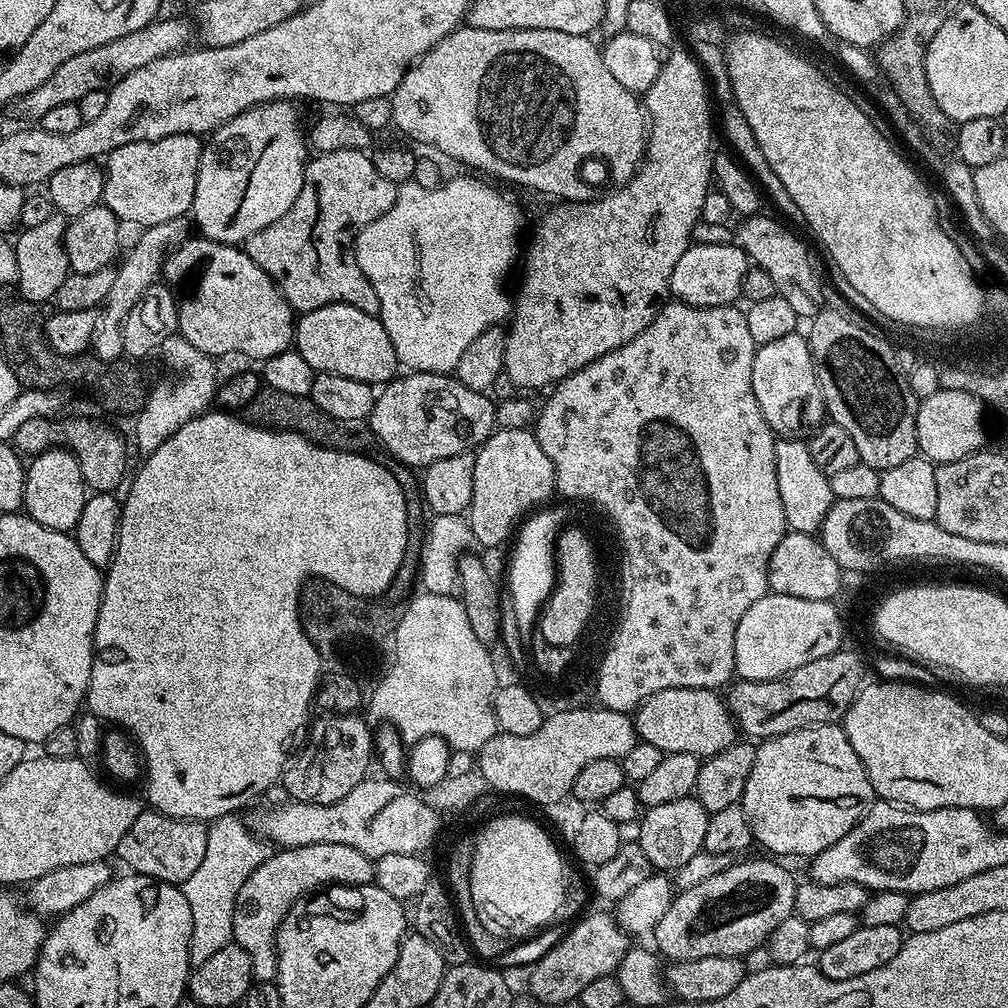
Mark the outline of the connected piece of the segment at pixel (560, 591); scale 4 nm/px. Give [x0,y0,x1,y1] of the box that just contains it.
[538,527,594,646]

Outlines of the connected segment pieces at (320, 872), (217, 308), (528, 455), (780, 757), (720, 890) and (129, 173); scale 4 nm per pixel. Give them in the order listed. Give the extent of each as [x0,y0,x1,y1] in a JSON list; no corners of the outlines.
[[232,844,374,982],[162,238,294,362],[466,427,557,548],[742,723,876,858],[654,858,798,962],[102,132,203,229]]

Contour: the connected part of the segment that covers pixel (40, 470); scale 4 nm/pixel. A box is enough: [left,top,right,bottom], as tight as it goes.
[23,446,86,533]

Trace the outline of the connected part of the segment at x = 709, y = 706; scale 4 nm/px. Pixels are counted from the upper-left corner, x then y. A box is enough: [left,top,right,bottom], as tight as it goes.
[634,688,738,758]

